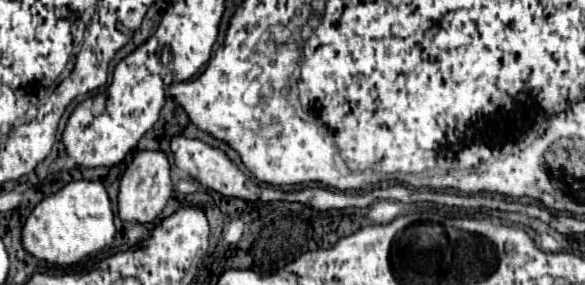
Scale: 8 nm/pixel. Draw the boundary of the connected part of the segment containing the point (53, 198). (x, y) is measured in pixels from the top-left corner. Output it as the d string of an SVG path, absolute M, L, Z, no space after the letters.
M72 181L58 193L42 199L26 217L22 227L22 247L40 261L72 265L82 257L114 241L114 213L106 187L100 181Z

